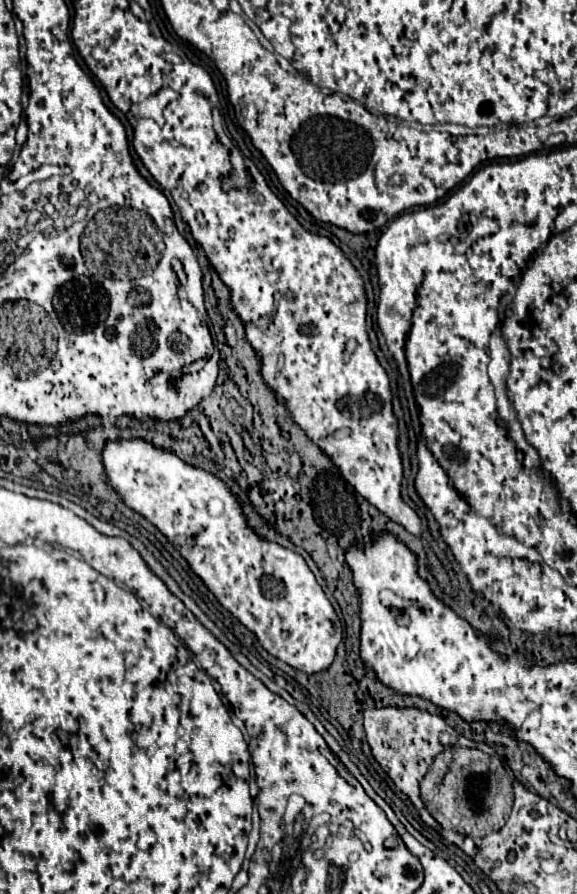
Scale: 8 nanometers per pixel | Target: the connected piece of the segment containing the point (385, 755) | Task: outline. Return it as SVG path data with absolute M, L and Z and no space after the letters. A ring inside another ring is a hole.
M416 707L368 709L364 711L364 731L380 767L390 775L394 785L408 795L418 812L425 813L418 783L432 763L434 741L438 741L440 745L458 745L464 737L460 737L440 715L432 715Z

